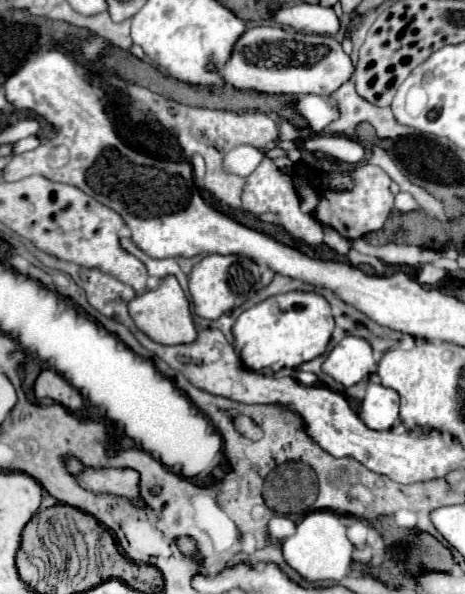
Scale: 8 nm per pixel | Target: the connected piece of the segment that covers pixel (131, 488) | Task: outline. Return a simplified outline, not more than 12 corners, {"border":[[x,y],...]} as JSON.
{"border":[[77,459],[67,469],[95,493],[135,497],[131,469],[87,469]]}

